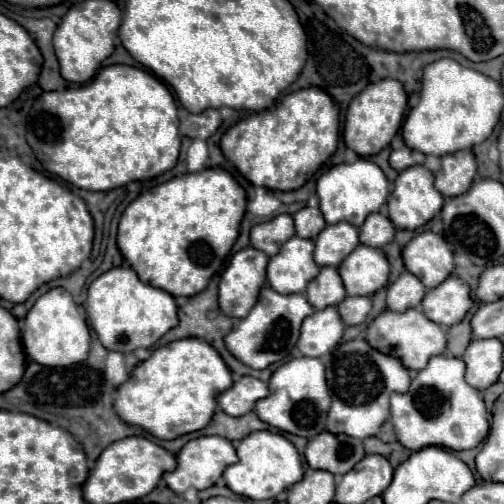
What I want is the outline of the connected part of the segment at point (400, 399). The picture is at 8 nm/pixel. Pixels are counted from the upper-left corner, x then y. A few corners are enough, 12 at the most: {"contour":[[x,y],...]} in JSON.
{"contour":[[436,355],[390,421],[404,447],[474,449],[488,435],[462,359]]}

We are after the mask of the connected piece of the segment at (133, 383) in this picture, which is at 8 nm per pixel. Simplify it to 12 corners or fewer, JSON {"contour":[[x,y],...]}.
{"contour":[[202,339],[158,347],[114,409],[158,439],[206,427],[230,369]]}

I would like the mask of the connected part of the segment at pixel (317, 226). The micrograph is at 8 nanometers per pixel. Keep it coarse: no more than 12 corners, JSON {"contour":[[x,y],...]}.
{"contour":[[320,209],[294,215],[298,237],[316,239],[326,227]]}

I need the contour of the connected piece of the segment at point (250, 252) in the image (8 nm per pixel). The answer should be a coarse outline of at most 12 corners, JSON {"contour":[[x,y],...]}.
{"contour":[[240,249],[220,277],[220,309],[246,317],[268,255]]}

